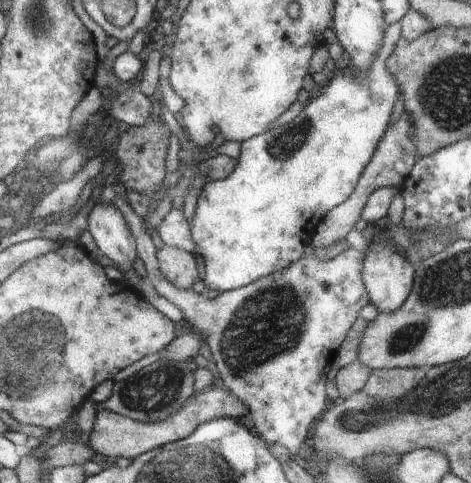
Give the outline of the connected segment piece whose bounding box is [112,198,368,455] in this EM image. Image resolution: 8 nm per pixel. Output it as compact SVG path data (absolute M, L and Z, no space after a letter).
M115 198L112 206L126 218L128 228L139 245L138 258L144 262L148 278L156 292L182 311L184 320L191 325L194 332L204 336L224 389L244 402L244 406L248 408L248 418L262 438L268 443L282 444L289 455L295 455L308 438L312 422L326 408L324 384L328 380L328 372L332 370L334 360L338 358L338 348L346 340L362 306L368 304L368 292L363 283L362 252L358 252L356 248L348 248L325 261L314 254L306 255L290 267L272 272L252 284L217 295L206 295L192 289L176 288L159 268L159 244L157 240L150 238L150 234L146 234L144 219L134 212L126 200Z

